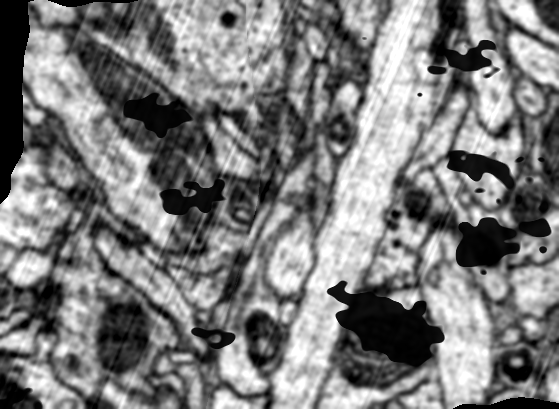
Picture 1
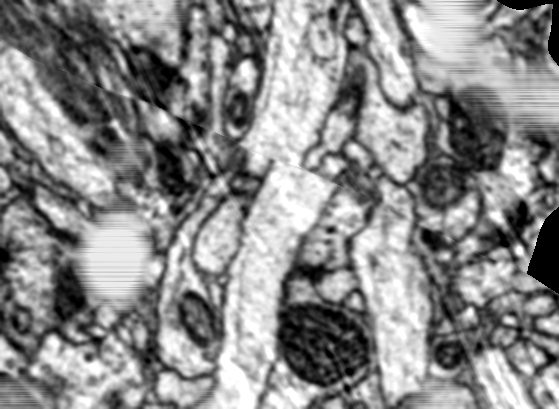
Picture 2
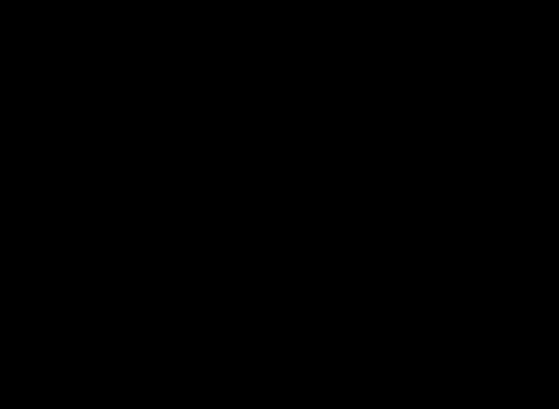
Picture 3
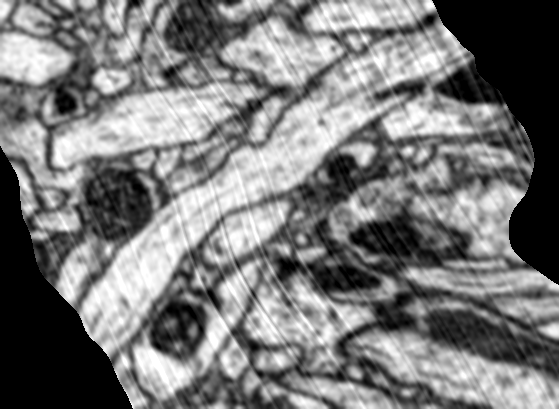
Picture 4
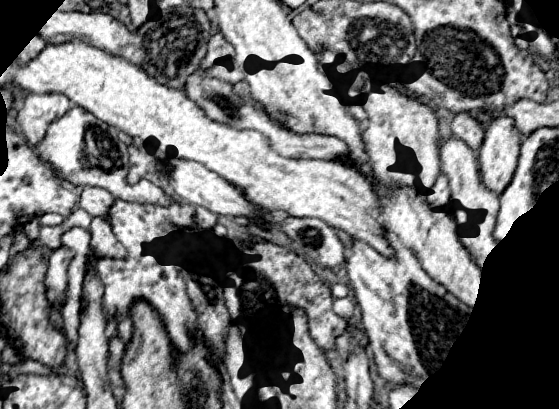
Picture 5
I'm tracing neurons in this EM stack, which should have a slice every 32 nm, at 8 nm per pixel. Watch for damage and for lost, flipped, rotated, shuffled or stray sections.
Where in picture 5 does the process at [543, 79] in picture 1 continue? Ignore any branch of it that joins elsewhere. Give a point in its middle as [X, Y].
[498, 155]

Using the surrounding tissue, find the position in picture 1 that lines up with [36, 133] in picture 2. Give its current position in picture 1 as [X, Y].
[103, 160]

